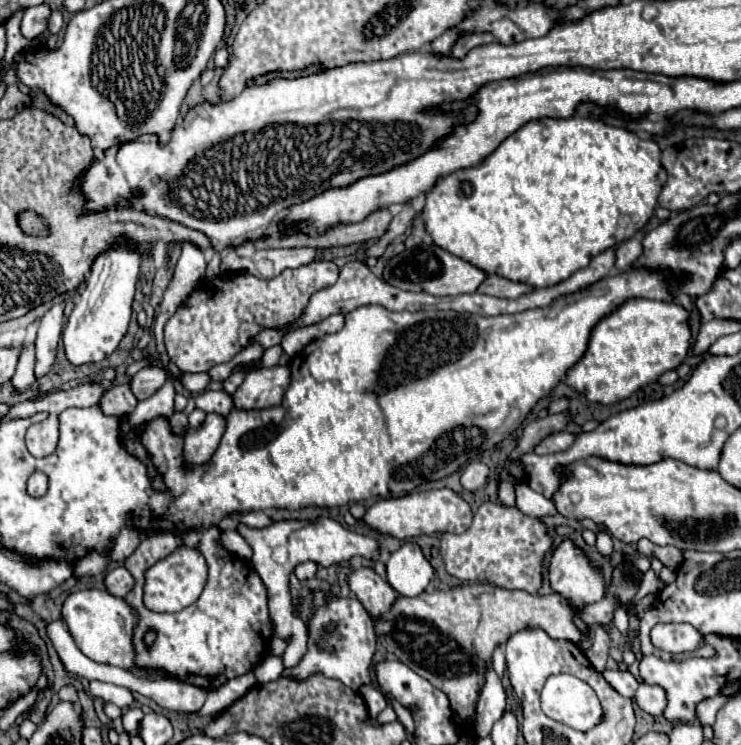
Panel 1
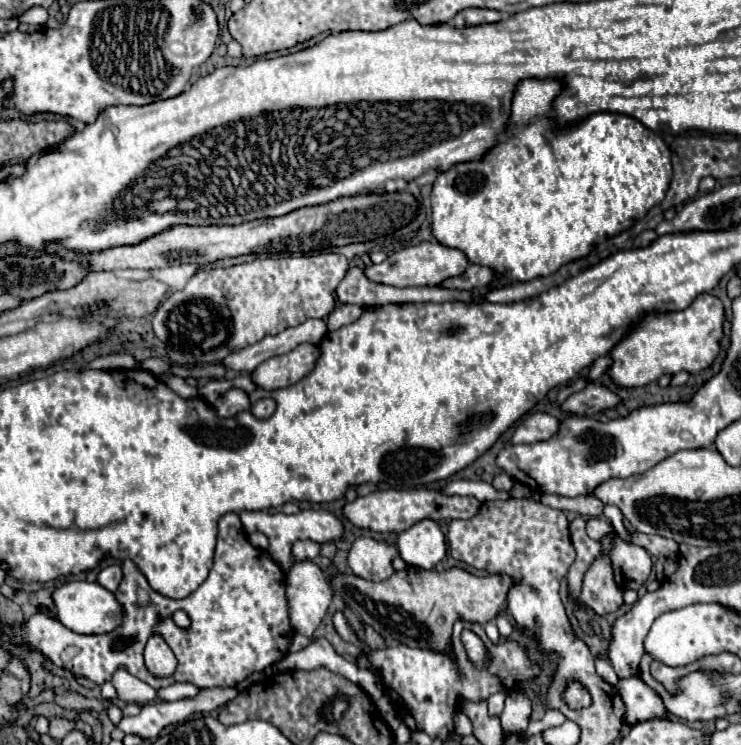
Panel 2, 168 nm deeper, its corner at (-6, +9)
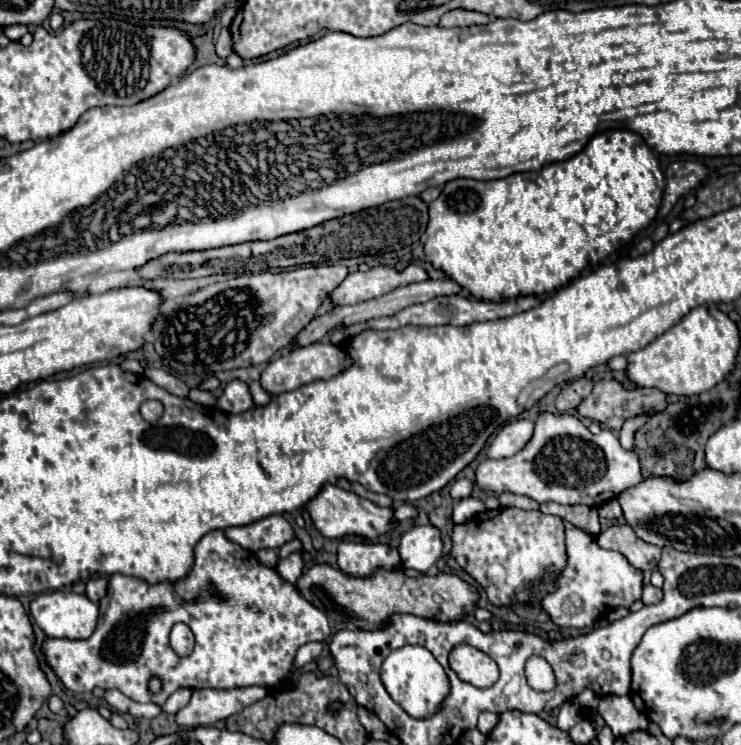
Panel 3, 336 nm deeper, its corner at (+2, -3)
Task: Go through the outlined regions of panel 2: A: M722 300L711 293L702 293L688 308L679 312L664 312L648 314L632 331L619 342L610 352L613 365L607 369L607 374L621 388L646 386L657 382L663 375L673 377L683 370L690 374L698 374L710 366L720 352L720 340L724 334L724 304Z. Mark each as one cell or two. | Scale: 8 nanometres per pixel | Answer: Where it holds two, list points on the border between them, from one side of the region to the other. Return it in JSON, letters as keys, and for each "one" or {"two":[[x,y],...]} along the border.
{"A":"one"}

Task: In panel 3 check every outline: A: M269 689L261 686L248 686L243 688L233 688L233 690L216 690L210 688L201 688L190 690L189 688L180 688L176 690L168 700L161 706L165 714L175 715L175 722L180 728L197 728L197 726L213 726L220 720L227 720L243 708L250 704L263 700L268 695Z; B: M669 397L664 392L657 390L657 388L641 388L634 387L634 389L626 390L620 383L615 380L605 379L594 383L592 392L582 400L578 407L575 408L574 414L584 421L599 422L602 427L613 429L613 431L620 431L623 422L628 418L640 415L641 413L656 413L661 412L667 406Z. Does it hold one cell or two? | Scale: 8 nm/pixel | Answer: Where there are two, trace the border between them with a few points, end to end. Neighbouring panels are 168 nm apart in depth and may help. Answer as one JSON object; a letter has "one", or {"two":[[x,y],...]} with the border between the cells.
{"A":{"two":[[192,691],[189,700],[175,715]]},"B":"one"}

